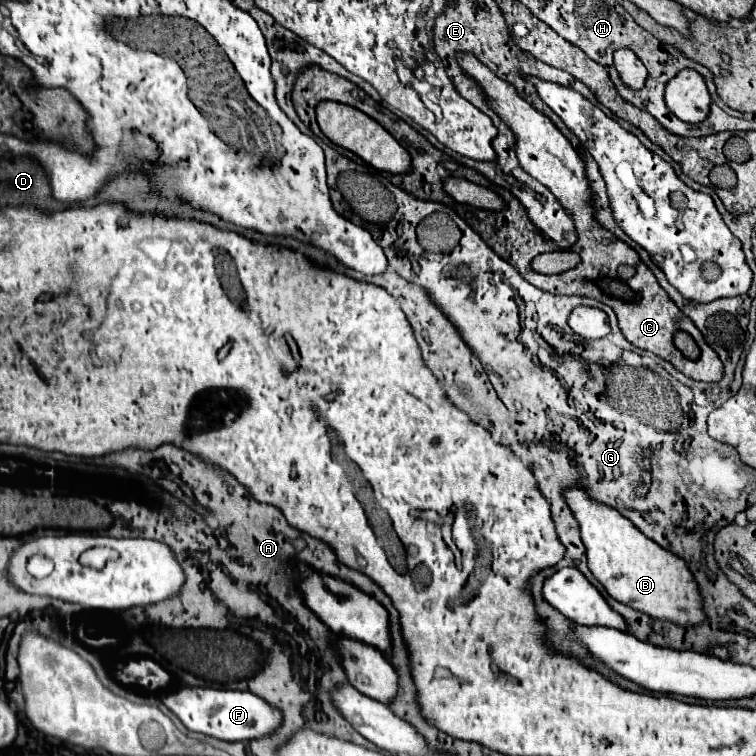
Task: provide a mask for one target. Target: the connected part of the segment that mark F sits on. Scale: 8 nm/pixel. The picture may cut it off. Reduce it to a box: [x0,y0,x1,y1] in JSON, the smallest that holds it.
[160,686,282,742]

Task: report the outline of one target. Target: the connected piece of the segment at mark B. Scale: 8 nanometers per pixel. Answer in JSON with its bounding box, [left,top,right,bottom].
[564,486,704,624]

